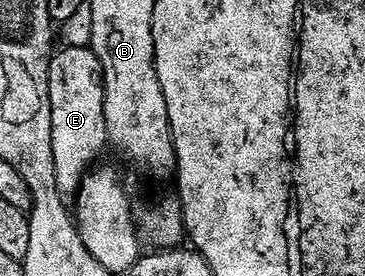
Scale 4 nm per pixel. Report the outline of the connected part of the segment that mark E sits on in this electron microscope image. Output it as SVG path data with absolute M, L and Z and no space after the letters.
M60 47L52 55L47 71L53 166L60 192L71 194L78 189L85 173L108 147L103 105L103 71L90 47Z

